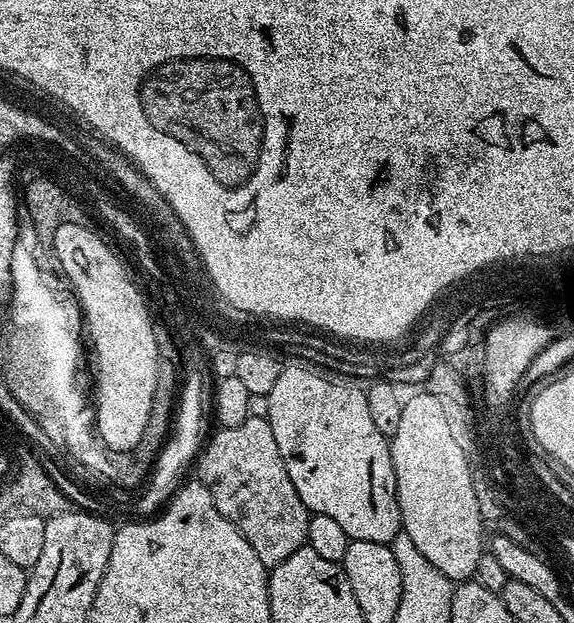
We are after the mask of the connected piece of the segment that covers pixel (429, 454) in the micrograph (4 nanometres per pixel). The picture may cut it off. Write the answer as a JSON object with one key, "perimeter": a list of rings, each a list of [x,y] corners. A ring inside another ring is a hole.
{"perimeter":[[[427,393],[411,394],[408,405],[404,405],[404,414],[400,416],[400,426],[389,440],[390,456],[394,466],[394,476],[398,486],[398,504],[402,514],[402,531],[416,544],[416,549],[452,581],[470,581],[477,573],[476,565],[484,552],[482,528],[484,522],[477,505],[476,493],[470,476],[469,461],[465,459],[459,442],[452,437],[448,429],[447,418],[436,397]]]}

